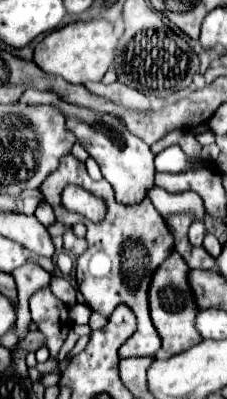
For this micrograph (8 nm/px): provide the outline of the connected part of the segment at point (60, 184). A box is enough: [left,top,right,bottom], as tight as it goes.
[39,154,175,358]

